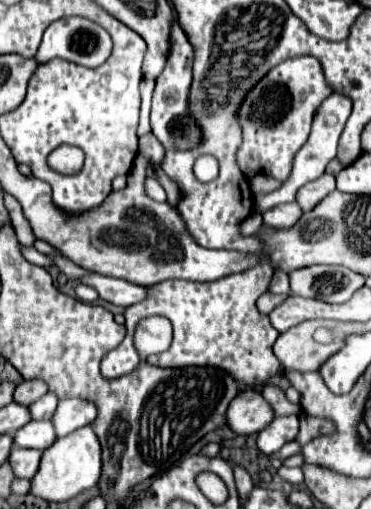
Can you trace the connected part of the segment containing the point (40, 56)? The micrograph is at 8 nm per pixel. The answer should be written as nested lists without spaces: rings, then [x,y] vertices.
[[[69,17],[69,19],[59,19],[45,29],[41,45],[35,53],[35,61],[37,63],[47,63],[53,57],[61,57],[61,59],[85,65],[85,67],[97,67],[99,63],[107,61],[107,57],[111,55],[111,47],[113,47],[111,37],[101,25],[97,25],[89,19]]]

